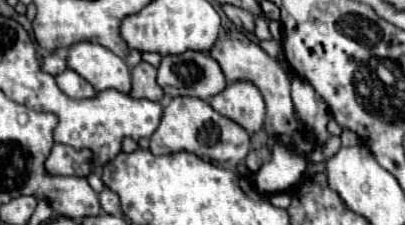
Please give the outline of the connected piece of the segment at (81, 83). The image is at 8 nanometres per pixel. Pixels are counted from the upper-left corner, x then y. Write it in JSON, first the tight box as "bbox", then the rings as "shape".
{"bbox":[55,69,95,99],"shape":[[[65,69],[63,73],[59,73],[55,77],[59,89],[71,97],[71,99],[91,99],[95,93],[93,93],[93,87],[81,77],[77,75],[73,69]]]}

